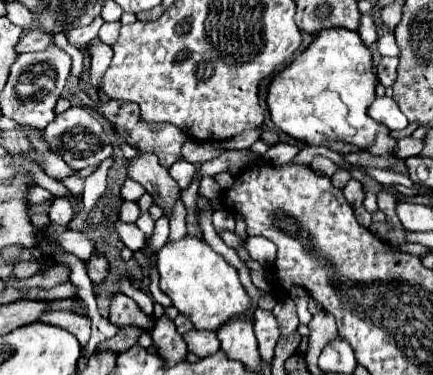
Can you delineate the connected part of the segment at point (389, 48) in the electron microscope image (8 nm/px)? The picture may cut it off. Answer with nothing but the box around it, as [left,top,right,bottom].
[376,33,398,57]

